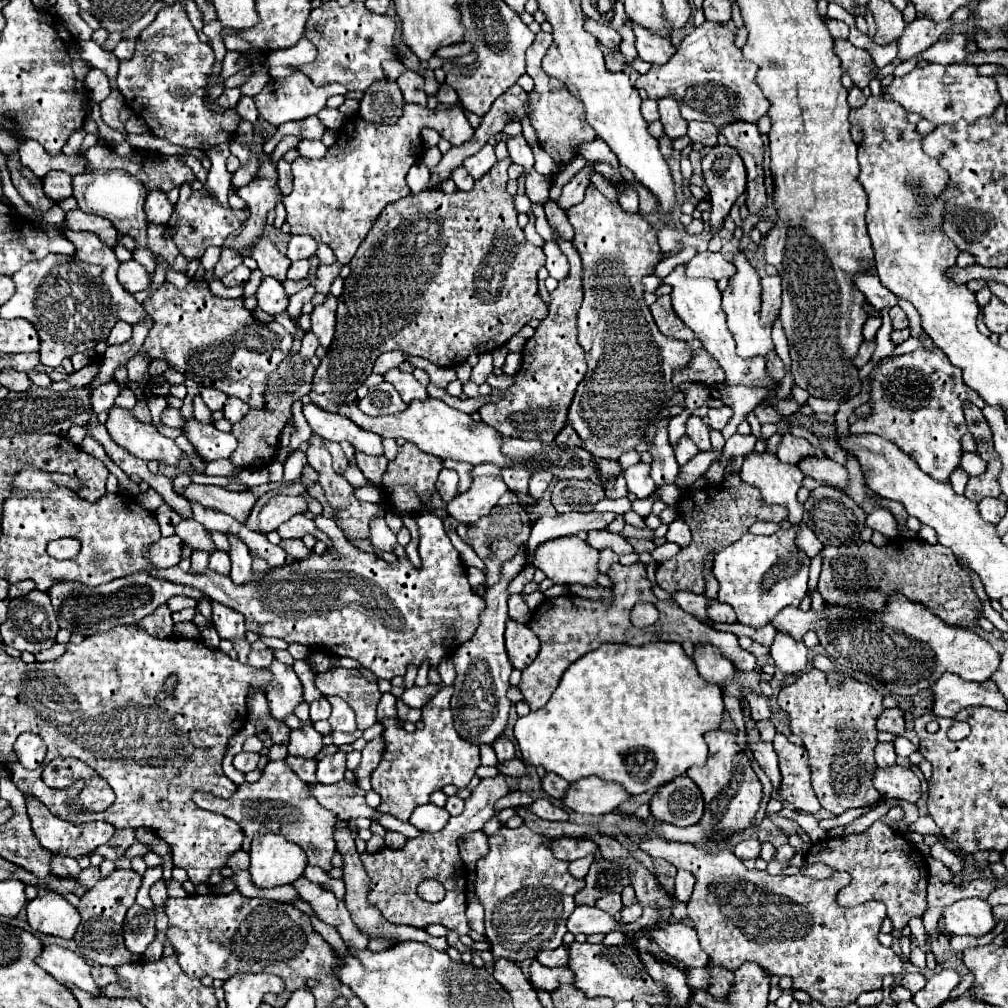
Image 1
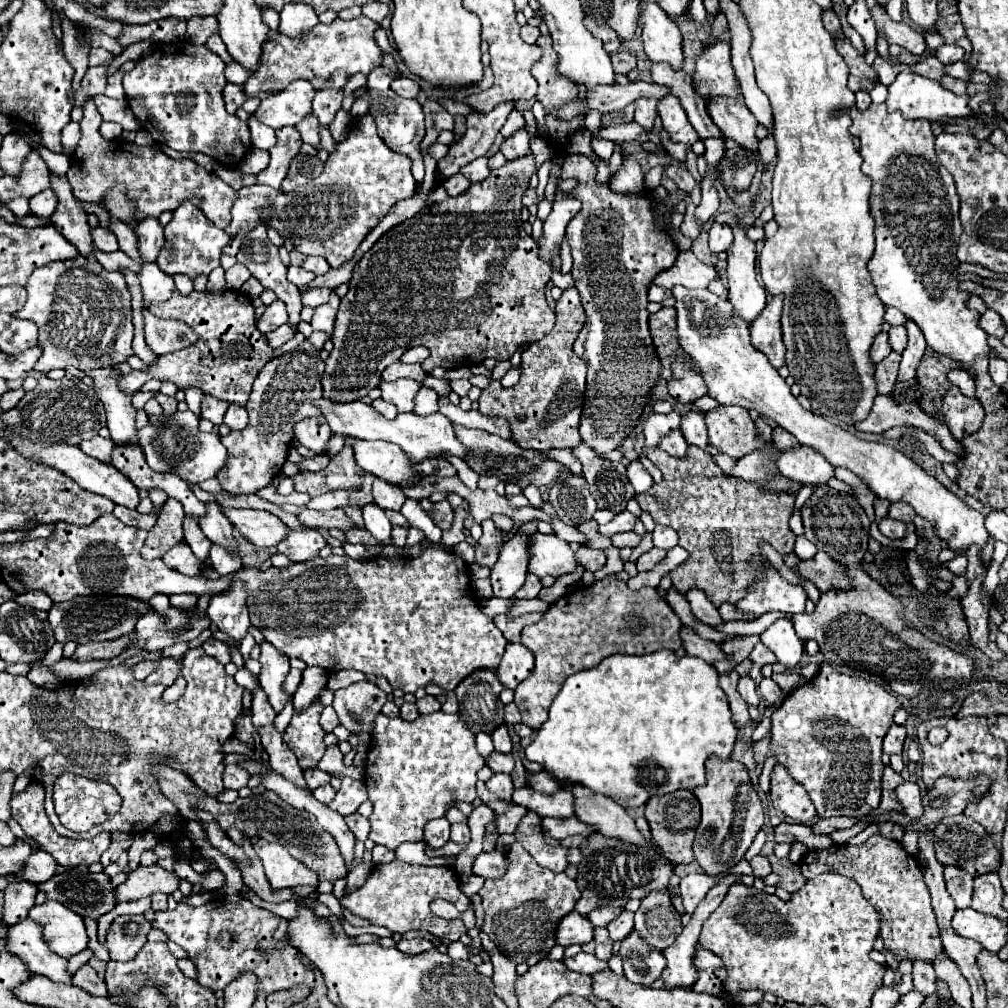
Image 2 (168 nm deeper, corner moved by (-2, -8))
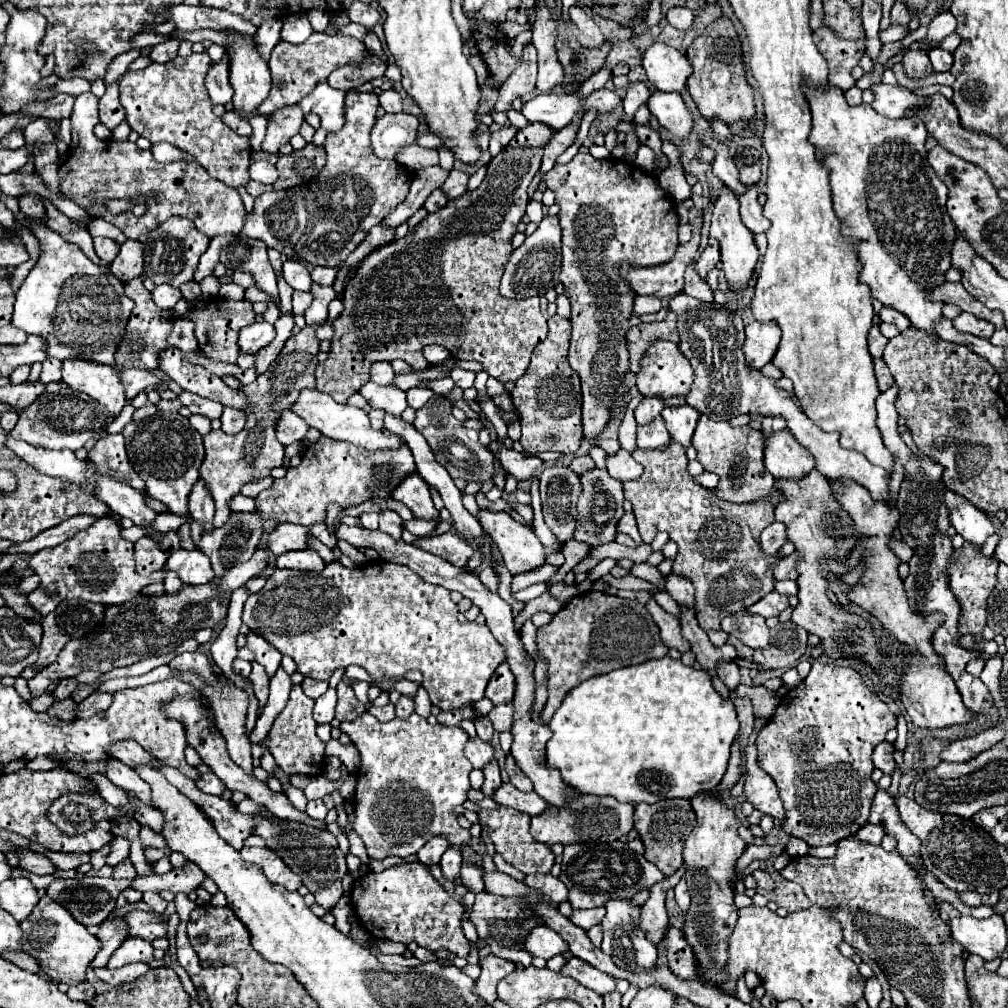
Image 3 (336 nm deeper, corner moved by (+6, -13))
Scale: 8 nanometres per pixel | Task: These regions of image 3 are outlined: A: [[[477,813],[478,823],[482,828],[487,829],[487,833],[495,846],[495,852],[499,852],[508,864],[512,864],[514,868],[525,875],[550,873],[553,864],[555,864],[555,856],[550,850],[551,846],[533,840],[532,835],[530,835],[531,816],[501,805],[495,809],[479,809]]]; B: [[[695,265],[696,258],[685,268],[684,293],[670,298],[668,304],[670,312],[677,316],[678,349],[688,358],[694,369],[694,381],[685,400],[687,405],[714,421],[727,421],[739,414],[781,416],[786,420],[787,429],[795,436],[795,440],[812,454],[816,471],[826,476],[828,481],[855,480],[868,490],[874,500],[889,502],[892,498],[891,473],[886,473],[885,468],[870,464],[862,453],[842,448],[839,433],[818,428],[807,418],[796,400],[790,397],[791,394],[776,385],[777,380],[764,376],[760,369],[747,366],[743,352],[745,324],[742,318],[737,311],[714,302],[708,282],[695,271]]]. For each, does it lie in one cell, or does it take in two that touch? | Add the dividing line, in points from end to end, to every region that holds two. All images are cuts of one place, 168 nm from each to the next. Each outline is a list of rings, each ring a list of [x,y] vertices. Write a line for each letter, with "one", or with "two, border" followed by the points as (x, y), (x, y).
A: one
B: two, border (684, 293), (702, 301), (713, 301)

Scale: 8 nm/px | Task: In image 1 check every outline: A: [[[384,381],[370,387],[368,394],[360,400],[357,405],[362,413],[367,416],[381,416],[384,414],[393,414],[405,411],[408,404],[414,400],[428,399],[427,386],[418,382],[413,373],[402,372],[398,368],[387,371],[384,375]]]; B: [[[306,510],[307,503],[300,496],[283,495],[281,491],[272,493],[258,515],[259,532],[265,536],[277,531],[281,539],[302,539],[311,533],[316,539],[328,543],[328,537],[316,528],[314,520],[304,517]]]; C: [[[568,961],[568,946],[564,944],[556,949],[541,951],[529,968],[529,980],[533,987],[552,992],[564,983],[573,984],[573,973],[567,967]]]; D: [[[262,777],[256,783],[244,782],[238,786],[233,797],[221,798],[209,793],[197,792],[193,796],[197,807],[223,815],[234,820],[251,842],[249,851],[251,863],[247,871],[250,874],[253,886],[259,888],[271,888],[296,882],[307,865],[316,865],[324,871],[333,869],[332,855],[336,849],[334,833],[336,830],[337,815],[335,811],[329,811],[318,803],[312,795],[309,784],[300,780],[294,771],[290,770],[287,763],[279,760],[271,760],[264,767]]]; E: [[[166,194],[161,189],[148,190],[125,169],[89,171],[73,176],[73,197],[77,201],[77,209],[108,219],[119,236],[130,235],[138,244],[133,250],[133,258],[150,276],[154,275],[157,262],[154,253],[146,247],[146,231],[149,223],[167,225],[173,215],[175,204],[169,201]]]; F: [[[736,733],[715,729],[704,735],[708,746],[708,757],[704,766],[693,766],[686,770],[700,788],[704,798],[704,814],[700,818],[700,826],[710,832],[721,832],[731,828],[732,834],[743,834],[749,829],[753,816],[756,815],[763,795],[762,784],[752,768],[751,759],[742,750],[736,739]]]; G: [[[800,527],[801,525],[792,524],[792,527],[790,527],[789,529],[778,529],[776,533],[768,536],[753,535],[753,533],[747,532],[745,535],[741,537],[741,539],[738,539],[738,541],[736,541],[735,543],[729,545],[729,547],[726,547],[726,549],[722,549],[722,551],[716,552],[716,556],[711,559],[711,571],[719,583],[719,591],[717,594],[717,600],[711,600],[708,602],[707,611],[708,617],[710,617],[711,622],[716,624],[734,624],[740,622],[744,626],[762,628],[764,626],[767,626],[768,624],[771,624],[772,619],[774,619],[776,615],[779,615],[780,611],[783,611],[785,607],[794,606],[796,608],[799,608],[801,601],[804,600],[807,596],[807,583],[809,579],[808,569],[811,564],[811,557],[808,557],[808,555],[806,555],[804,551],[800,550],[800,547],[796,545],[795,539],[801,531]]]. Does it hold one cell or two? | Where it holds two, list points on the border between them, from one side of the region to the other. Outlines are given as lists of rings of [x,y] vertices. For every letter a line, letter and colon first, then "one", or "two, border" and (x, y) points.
A: two, border (384, 380), (395, 389), (401, 400), (407, 404)
B: two, border (303, 514), (294, 514), (276, 530)
C: two, border (536, 960), (546, 966), (566, 966)
D: two, border (250, 841), (267, 832), (283, 834), (300, 847), (306, 856), (307, 864)
E: two, border (149, 190), (143, 205), (146, 219), (149, 222)
F: one
G: two, border (717, 599), (719, 602), (726, 603), (733, 610), (738, 621)

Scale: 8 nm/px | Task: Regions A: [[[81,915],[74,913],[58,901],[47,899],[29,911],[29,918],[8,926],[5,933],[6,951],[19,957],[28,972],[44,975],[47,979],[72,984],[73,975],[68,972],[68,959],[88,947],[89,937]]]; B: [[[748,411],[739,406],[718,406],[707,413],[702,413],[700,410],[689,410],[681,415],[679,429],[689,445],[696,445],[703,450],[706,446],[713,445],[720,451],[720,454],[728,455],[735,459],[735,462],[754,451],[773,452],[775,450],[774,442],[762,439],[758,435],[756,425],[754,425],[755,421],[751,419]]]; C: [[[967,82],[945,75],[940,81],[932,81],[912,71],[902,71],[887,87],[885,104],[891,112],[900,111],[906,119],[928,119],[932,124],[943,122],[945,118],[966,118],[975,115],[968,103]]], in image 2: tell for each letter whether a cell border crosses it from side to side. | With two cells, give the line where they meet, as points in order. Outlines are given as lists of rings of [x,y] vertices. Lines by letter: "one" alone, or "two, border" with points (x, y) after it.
A: two, border (29, 918), (35, 920), (41, 926), (43, 939), (47, 946), (54, 953), (67, 960)
B: two, border (705, 413), (706, 438), (709, 444)
C: two, border (938, 82), (955, 94), (966, 94)

